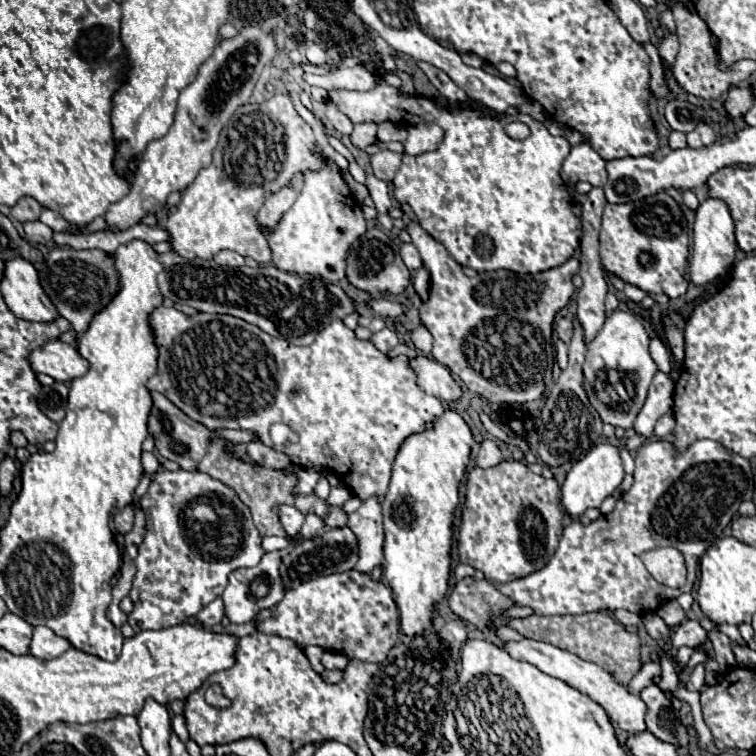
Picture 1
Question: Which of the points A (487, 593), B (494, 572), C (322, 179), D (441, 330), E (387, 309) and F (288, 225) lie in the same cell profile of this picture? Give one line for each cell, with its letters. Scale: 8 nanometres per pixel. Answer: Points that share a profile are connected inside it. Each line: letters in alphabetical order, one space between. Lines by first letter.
A
B
C F
D
E

